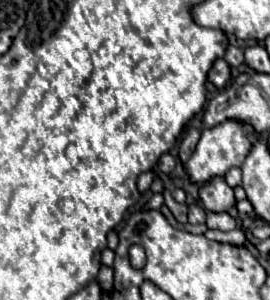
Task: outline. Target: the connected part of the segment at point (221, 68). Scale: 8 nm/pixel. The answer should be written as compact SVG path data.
M216 60L214 66L212 66L210 72L208 72L208 80L210 80L214 86L222 88L222 86L230 80L230 66L228 66L224 60Z

